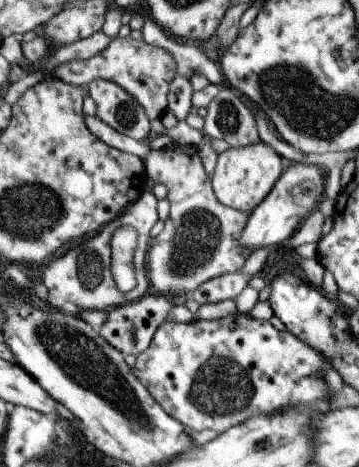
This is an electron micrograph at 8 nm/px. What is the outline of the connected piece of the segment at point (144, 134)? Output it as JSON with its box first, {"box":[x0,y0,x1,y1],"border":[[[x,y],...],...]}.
{"box":[89,80,151,141],"border":[[[97,80],[89,87],[89,95],[96,105],[96,115],[103,122],[136,141],[150,140],[151,119],[133,95],[108,80]]]}

